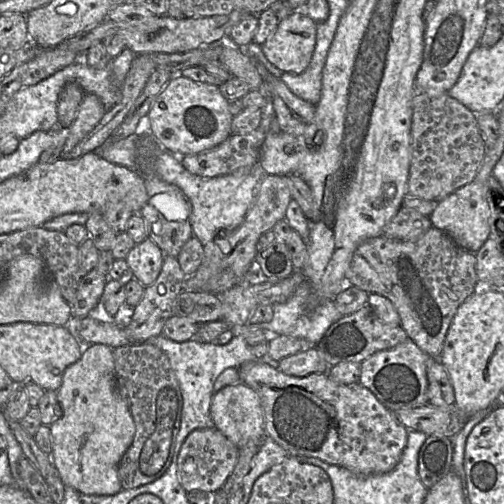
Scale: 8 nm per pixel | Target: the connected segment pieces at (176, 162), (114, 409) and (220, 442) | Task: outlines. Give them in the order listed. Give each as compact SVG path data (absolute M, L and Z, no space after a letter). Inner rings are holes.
M157 145L155 171L165 182L175 185L189 201L189 216L192 234L204 246L218 235L236 229L244 220L247 211L254 202L264 178L268 175L257 162L243 176L224 175L212 178L200 177L190 173L181 163L180 157Z
M104 344L84 345L80 359L64 371L57 400L61 416L46 426L52 434L52 462L62 482L86 495L117 494L123 489L118 474L119 464L133 442L135 424L127 404L116 389L113 349Z
M203 428L193 430L185 439L178 455L178 475L186 492L200 490L215 494L222 489L233 472L239 457L239 448L219 430Z

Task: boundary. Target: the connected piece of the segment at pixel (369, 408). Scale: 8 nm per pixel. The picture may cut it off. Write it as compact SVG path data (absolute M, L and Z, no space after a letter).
M260 359L242 364L238 372L241 382L250 386L260 397L265 437L271 437L288 455L318 458L362 475L388 473L399 463L407 444L408 429L359 381L342 384L333 380L328 373L291 376L281 372L275 363Z

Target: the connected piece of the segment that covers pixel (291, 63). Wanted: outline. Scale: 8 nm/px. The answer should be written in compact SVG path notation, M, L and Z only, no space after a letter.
M293 11L261 45L264 55L281 72L302 73L316 43L317 23L303 11Z

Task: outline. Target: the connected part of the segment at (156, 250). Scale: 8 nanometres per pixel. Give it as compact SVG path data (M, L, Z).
M146 238L130 250L125 260L133 273L133 278L147 287L159 276L164 253L154 241Z

